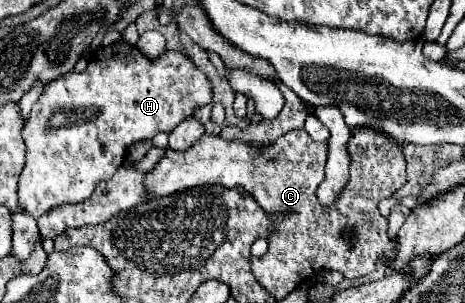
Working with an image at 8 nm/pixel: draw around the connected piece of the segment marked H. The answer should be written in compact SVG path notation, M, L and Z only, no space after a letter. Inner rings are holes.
M117 40L117 42L111 44L111 46L101 46L101 48L91 56L89 66L87 66L85 72L71 72L71 74L65 74L63 78L57 78L57 80L49 82L45 88L47 88L47 90L41 92L39 100L33 104L33 110L31 110L29 118L27 118L25 124L23 124L25 166L23 166L23 172L21 172L21 176L19 176L17 192L19 192L19 204L21 204L31 216L41 216L41 214L45 214L47 210L51 210L51 208L55 208L55 206L85 202L85 200L93 194L95 186L97 186L99 182L111 178L111 176L115 174L115 170L123 164L125 150L127 150L131 144L135 144L135 142L143 142L143 140L151 140L151 138L153 138L155 134L159 134L159 132L173 132L177 124L181 124L183 120L191 118L191 116L195 114L197 108L209 104L211 98L213 98L213 86L211 86L207 74L201 72L201 70L195 66L195 62L193 62L189 56L185 56L183 52L177 52L177 50L165 50L159 58L151 60L151 58L143 56L135 46L131 46L131 44L123 42L123 40Z

